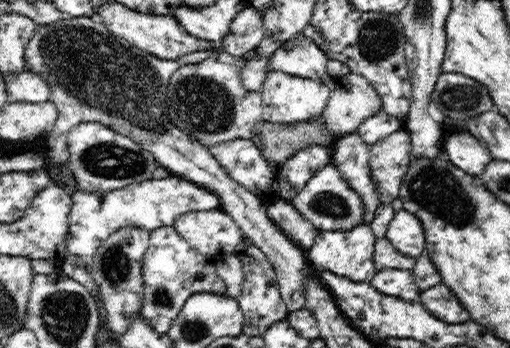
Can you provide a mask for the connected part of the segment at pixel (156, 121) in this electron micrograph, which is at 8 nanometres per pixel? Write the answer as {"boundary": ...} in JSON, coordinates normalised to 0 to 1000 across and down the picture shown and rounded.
{"boundary":[[[133,46],[108,69],[76,75],[49,144],[51,201],[76,216],[96,241],[96,287],[112,305],[114,336],[94,391],[84,440],[100,471],[131,477],[129,402],[145,359],[184,348],[202,356],[276,417],[300,443],[314,474],[337,503],[412,543],[429,572],[431,595],[469,649],[527,747],[543,790],[543,816],[563,894],[598,885],[604,796],[598,790],[602,730],[527,626],[508,566],[447,506],[404,417],[347,365],[327,325],[324,276],[333,224],[347,198],[371,181],[367,164],[347,175],[316,172],[253,121],[222,103],[188,52]]]}

